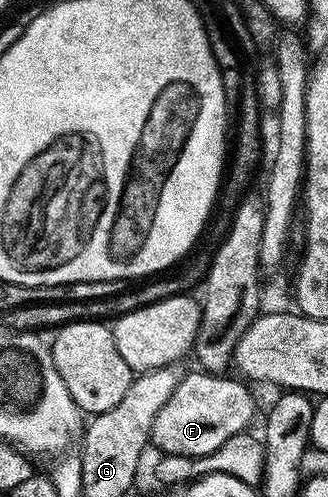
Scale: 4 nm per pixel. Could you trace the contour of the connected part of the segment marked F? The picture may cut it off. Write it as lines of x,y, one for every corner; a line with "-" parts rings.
204,370
186,371
175,394
167,398
163,410
155,417
152,447
167,455
205,456
219,449
229,438
238,438
253,424
257,416
257,400
248,383
232,380
229,374

